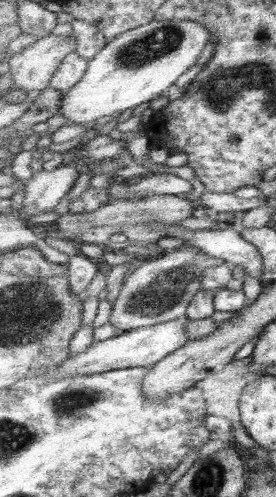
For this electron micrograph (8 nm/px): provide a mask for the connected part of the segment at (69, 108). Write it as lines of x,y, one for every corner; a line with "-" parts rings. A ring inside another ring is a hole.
158,19
117,36
113,42
108,42
95,60
88,62
85,78
69,94
64,94
61,115
67,118
66,124
89,127
97,118
134,109
170,93
181,74
195,66
210,38
205,24

